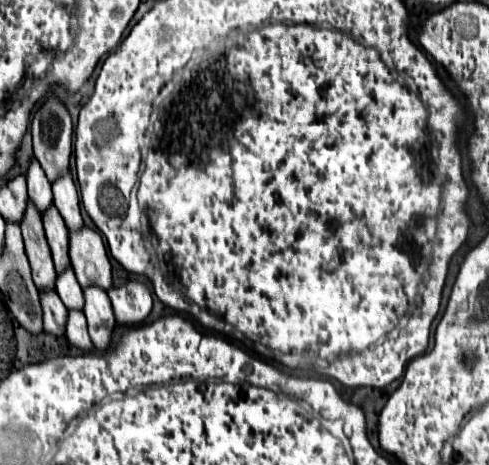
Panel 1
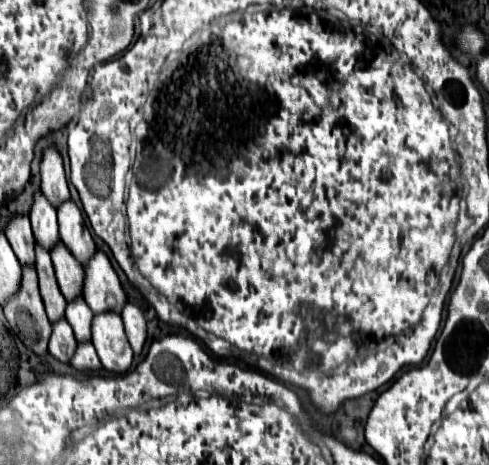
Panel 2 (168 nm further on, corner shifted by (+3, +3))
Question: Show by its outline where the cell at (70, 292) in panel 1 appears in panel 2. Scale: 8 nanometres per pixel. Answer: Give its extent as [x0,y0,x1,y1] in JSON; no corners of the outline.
[66,298,94,340]

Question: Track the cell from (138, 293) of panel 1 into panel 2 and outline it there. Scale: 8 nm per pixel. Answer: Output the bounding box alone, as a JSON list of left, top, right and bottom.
[120,302,146,354]

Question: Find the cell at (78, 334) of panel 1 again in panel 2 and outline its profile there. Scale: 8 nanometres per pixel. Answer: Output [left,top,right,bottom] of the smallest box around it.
[70,340,100,370]

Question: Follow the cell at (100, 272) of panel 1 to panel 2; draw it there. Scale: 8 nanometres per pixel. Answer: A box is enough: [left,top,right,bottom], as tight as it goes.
[82,248,126,312]

